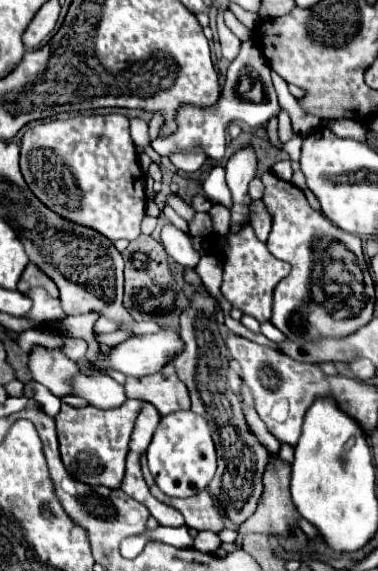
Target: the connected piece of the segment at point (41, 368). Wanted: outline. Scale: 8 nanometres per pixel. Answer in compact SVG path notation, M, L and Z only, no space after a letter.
M32 346L28 368L32 378L46 386L54 396L62 398L72 394L70 378L78 374L78 366L60 348Z

